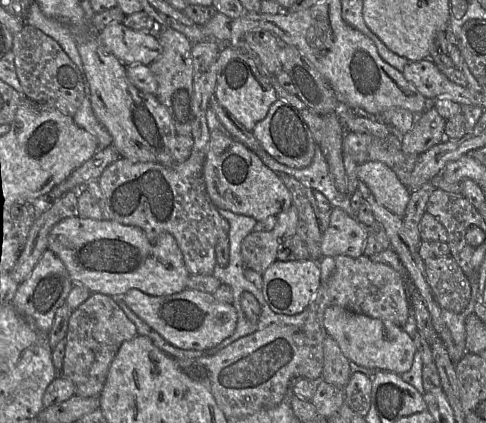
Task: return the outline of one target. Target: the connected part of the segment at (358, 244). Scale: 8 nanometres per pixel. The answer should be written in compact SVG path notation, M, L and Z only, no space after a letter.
M333 208L330 224L321 239L322 258L319 262L321 283L326 282L335 269L334 258L344 255L358 258L363 255L369 228L340 208Z

